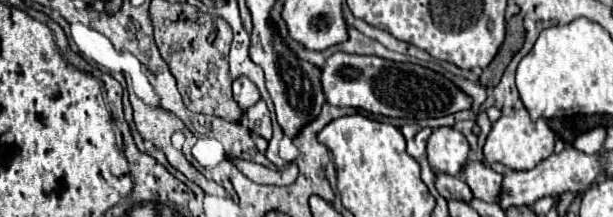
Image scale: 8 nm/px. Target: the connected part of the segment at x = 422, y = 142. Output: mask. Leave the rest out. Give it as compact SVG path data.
M428 127L426 128L427 129L419 131L414 138L407 140L406 143L407 153L410 153L410 155L412 155L412 157L414 157L419 164L422 159L428 163L426 157L426 143L433 130Z

